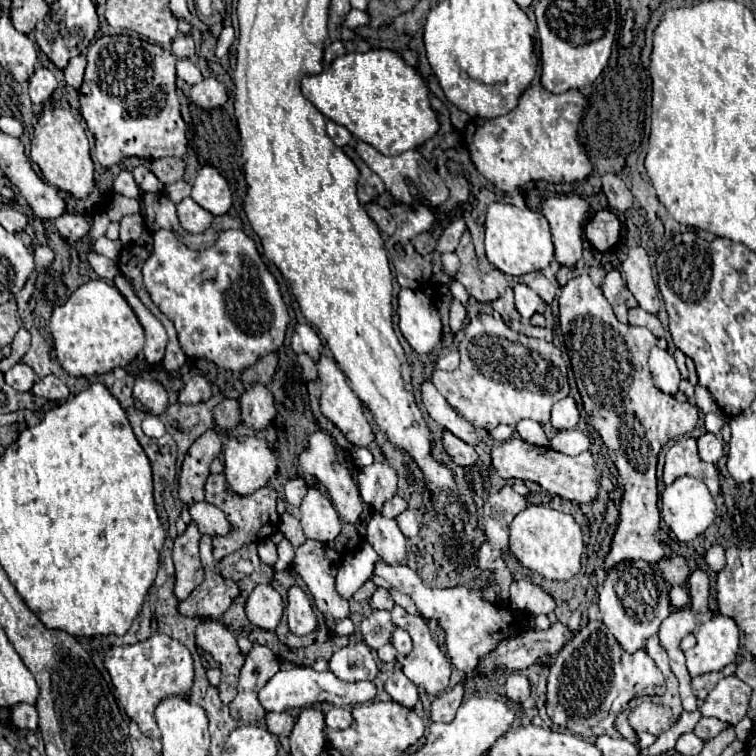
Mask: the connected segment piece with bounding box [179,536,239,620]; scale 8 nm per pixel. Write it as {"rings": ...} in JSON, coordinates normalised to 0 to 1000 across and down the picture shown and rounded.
{"rings":[[[279,709],[266,712],[266,746],[271,751],[269,770],[253,783],[253,788],[237,796],[237,810],[242,815],[266,815],[269,820],[287,820],[306,796],[316,788],[316,775],[308,767],[298,767],[284,757]]]}

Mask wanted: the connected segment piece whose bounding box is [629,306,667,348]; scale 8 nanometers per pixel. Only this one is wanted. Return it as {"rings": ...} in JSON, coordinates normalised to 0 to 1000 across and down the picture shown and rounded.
{"rings":[[[843,405],[843,407],[832,410],[832,429],[858,434],[869,444],[869,458],[872,460],[882,460],[882,452],[880,452],[880,444],[877,444],[880,437],[877,437],[877,431],[874,431],[874,426],[872,426],[869,418],[864,418],[864,415],[858,415],[858,413],[853,413],[851,407]]]}

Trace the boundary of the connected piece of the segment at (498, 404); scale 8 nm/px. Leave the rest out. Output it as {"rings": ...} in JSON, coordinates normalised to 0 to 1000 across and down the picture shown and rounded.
{"rings":[[[631,415],[615,431],[615,444],[607,452],[610,481],[599,492],[573,492],[570,505],[586,521],[586,526],[607,542],[607,548],[620,556],[628,566],[652,569],[660,561],[684,561],[692,553],[710,556],[716,561],[726,558],[726,548],[734,532],[753,521],[753,503],[750,503],[750,484],[745,479],[742,463],[724,450],[697,447],[687,439],[660,429],[649,415]]]}

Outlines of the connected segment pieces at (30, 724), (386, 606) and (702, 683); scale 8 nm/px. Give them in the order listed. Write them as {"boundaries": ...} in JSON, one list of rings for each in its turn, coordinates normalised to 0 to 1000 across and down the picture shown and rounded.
{"boundaries":[[[[25,931],[15,939],[15,952],[20,955],[22,963],[28,966],[38,966],[38,968],[49,968],[52,963],[52,947],[49,939],[41,931]]],[[[499,778],[493,791],[491,791],[491,804],[499,804],[499,807],[517,807],[522,802],[515,780],[509,778]]],[[[964,878],[959,881],[956,886],[951,889],[935,889],[935,892],[927,892],[927,894],[919,894],[917,897],[917,915],[922,923],[933,923],[938,918],[938,913],[956,897],[956,894],[964,894],[964,892],[972,892],[975,886],[975,878]]]]}

